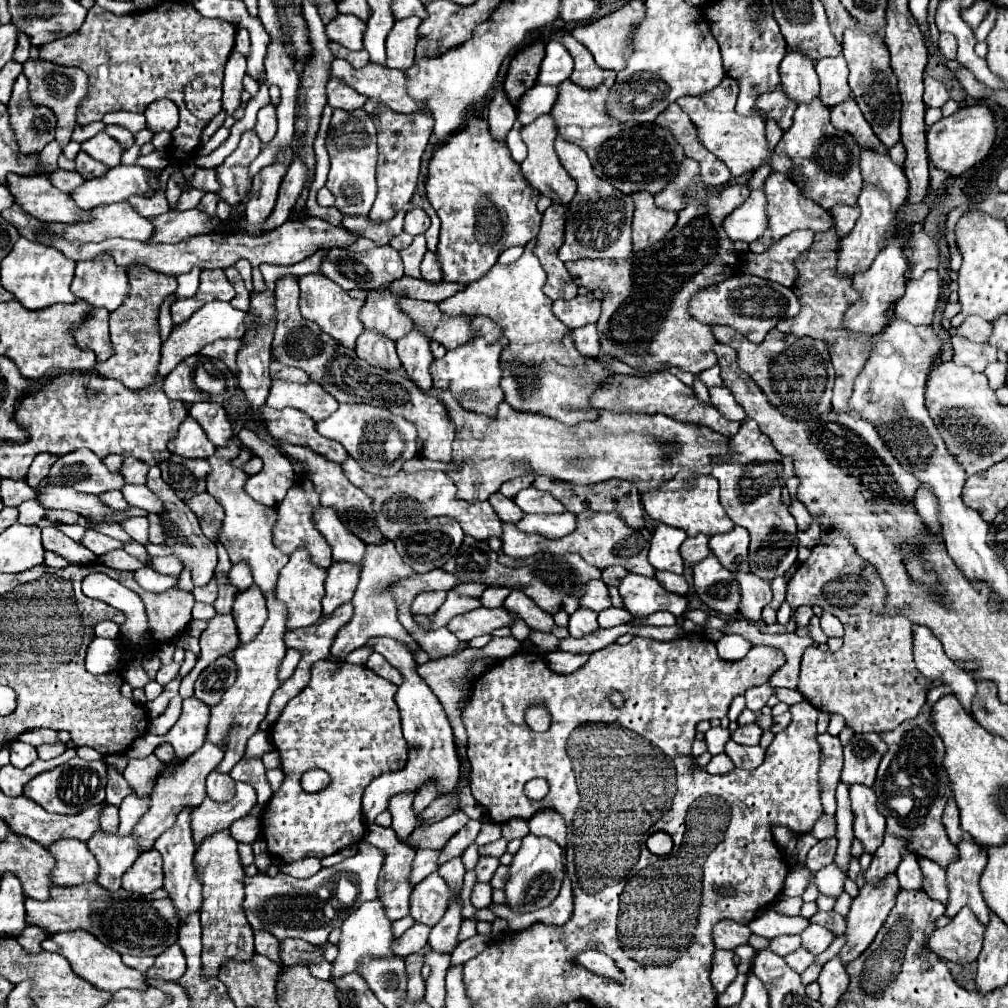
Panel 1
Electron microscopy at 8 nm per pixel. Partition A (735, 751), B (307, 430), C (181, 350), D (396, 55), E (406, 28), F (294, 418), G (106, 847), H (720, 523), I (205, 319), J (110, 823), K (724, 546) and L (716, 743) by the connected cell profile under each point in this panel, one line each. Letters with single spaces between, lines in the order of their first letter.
A
B F
C I
D E
G
H
J
K
L

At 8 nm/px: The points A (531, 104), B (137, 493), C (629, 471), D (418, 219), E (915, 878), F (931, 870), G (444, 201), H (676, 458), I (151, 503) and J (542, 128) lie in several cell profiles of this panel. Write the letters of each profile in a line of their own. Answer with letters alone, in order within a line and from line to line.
A
B I
C H
D
E
F
G
J

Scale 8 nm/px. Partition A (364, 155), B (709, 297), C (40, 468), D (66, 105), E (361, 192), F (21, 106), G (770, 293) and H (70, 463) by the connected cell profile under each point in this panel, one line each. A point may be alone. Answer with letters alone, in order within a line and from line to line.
A E
B G
C
D
F
H

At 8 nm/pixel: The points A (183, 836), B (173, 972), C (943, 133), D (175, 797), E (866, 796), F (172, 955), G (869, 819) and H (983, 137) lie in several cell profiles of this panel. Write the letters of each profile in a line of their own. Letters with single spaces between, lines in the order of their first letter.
A
B F
C H
D
E G

